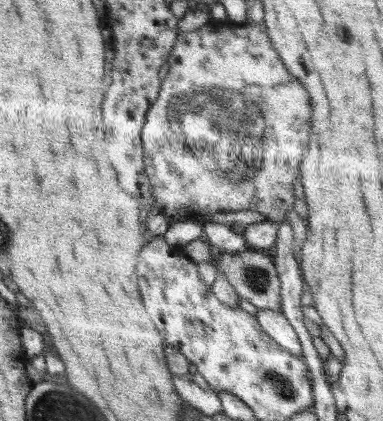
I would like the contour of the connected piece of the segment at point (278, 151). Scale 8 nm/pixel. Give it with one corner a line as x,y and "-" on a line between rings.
213,21
207,23
207,26
203,25
201,28
191,32
181,32
177,35
177,40
175,41
175,45
173,45
173,49
171,49
171,55
169,55
169,70
165,79
163,79
161,83
161,88
159,90
159,94
157,100
149,107
149,110
146,114
146,119
141,132
141,140
142,140
142,148
144,151
144,166
147,177
149,178
149,183
151,184
151,193
153,193
153,199
155,199
155,204
153,204
154,208
157,210
164,212
169,220
183,220
183,217
180,217
176,214
176,210
178,208
184,208
184,210
190,211
190,216
185,217
187,221
197,221
200,219
198,216
203,214
206,216
209,214
212,216
215,213
226,213
226,212
238,212
239,210
255,210
258,211
258,214
263,214
266,217
266,221
273,222
275,224
279,224
279,222
283,221
286,218
286,214
288,210
293,209
294,191
293,191
293,183
297,179
301,179
300,172
300,163
303,154
307,151
307,143
309,142
309,132
311,132
311,98
309,98
309,94
307,94
307,90
305,90
305,86
295,78
295,76
291,76
289,72
287,72
287,67
281,61
281,57
279,57
279,53
277,53
277,49
273,46
273,43
269,40
269,35
266,29
264,22
247,22
247,26
231,26
231,22
229,21
229,26
227,26
227,21
218,21
217,26
213,26

